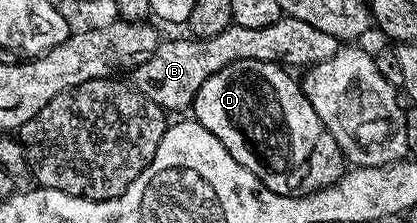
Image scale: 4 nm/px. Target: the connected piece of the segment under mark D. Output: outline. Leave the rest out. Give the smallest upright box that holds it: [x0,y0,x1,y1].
[192,61,344,195]

